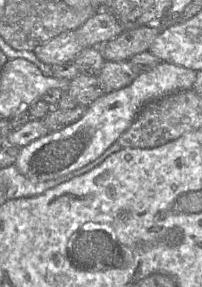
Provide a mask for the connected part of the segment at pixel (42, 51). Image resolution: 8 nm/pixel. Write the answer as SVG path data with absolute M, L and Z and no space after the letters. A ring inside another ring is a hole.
M65 31L38 45L33 52L42 62L54 65L73 61L82 49L82 45L76 39L75 31Z

